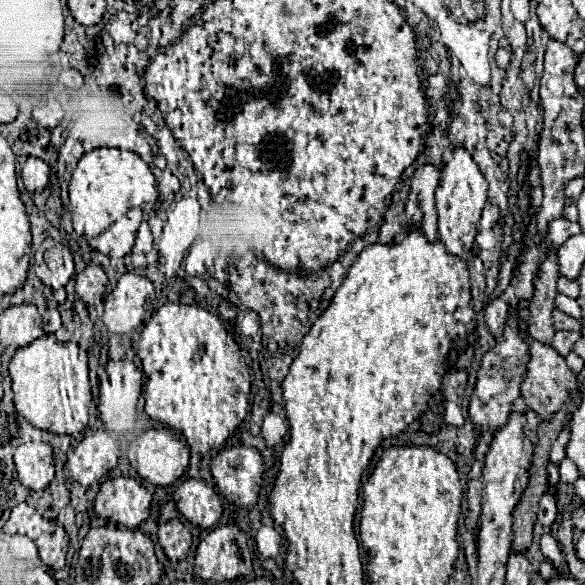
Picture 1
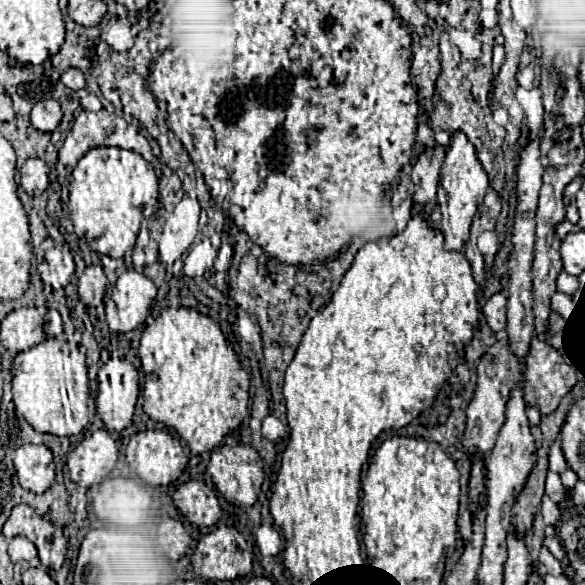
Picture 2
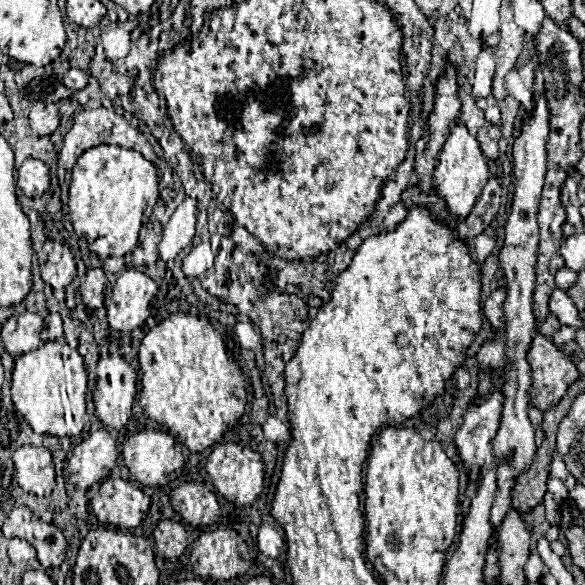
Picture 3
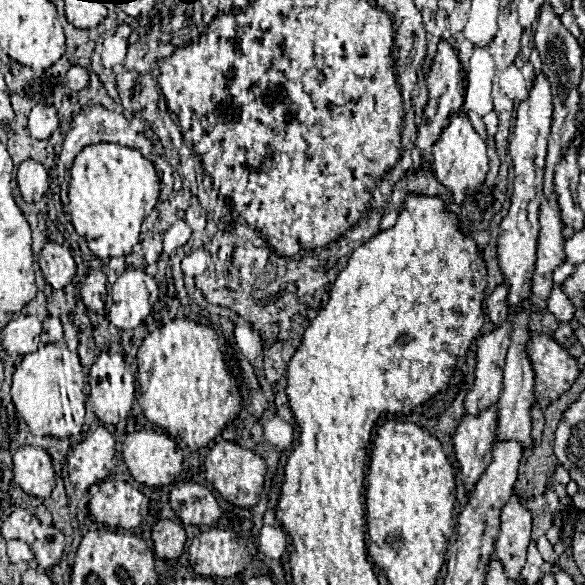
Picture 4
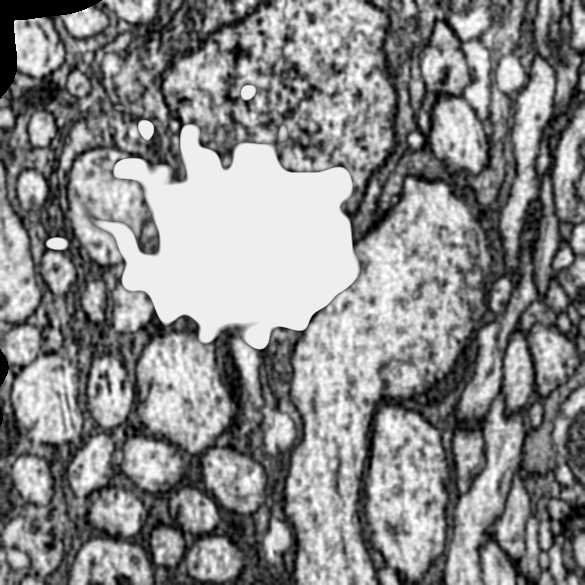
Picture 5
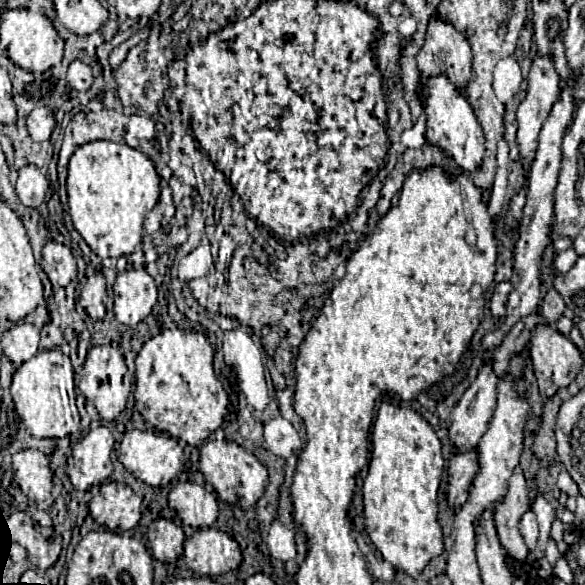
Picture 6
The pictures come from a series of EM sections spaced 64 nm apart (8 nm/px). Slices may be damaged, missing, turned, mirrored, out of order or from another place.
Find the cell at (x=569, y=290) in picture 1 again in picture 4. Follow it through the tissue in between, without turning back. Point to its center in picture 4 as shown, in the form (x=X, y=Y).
(x=564, y=272)

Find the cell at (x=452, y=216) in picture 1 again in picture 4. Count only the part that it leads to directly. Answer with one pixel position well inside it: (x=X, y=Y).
(x=461, y=159)

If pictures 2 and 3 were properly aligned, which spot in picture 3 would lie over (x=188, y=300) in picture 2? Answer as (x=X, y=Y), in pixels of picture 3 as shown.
(x=188, y=300)

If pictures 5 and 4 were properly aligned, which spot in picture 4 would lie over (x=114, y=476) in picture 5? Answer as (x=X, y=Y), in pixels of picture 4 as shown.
(x=114, y=469)

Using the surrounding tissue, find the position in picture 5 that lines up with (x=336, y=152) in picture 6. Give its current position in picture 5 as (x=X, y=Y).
(x=336, y=145)

